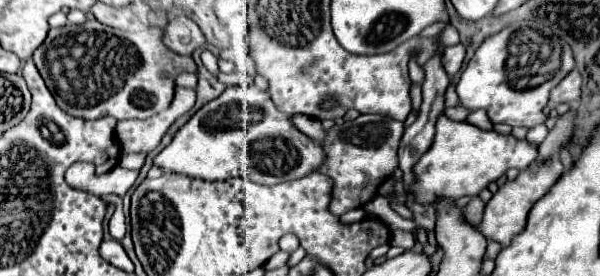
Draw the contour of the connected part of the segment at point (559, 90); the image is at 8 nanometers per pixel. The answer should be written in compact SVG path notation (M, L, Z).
M574 69L570 71L570 75L566 75L550 93L550 103L558 105L558 103L570 103L570 101L578 101L580 99L580 85L582 85L582 77L580 73Z

